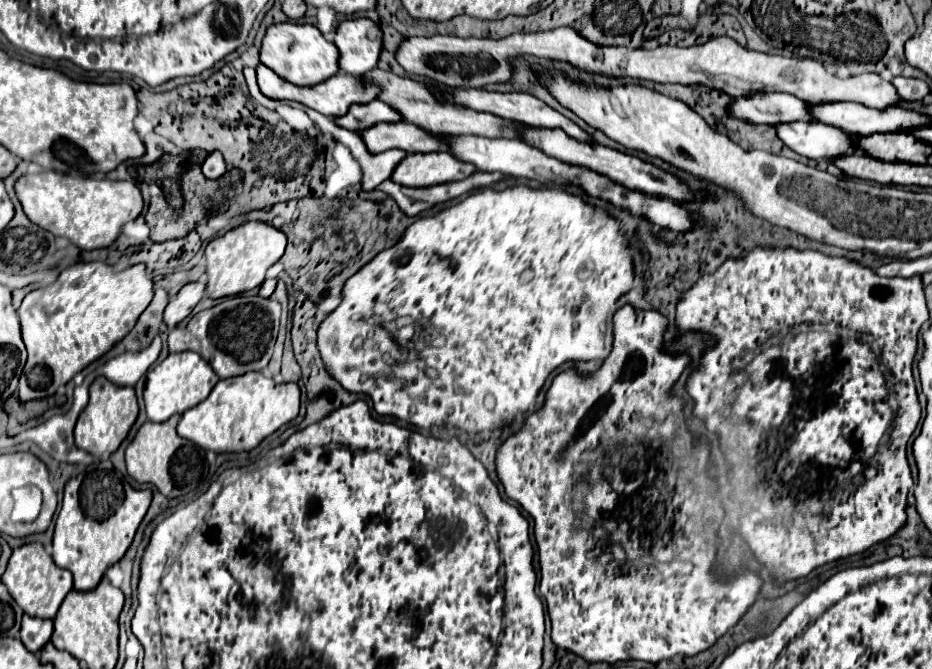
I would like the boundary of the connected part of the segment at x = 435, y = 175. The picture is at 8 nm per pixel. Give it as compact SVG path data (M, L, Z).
M434 151L428 155L408 155L392 171L392 181L406 187L428 187L446 181L460 181L474 173L476 167L452 159L450 153Z

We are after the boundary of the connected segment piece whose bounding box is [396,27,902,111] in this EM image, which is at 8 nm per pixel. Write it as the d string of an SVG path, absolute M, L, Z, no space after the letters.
M558 27L552 31L516 33L504 39L462 39L452 35L406 37L396 49L396 61L408 75L422 75L448 87L484 87L488 83L506 83L512 77L512 59L520 55L564 61L572 67L580 67L588 73L600 73L606 77L634 77L650 79L656 83L680 85L702 83L708 87L716 87L732 97L748 95L754 91L784 91L808 103L854 101L880 111L884 107L896 107L902 101L896 87L884 81L878 73L864 73L840 79L836 75L830 75L822 67L822 63L814 59L750 51L730 37L716 37L704 45L694 45L688 49L660 45L648 51L642 47L630 51L626 47L600 47L586 41L570 27Z

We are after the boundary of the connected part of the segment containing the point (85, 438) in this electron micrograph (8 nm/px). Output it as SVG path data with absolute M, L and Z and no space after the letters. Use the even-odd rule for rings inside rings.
M98 377L90 387L90 401L86 409L80 413L74 429L76 447L82 451L88 451L90 455L114 453L120 447L120 443L126 439L136 417L138 417L138 401L136 401L134 389L118 387L104 377Z

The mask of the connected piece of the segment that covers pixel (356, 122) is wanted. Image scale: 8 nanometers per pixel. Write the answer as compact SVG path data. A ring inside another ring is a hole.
M376 101L376 103L356 103L356 107L348 109L348 115L334 119L336 125L340 125L348 131L362 131L380 121L396 123L396 121L402 121L402 117L386 103Z

